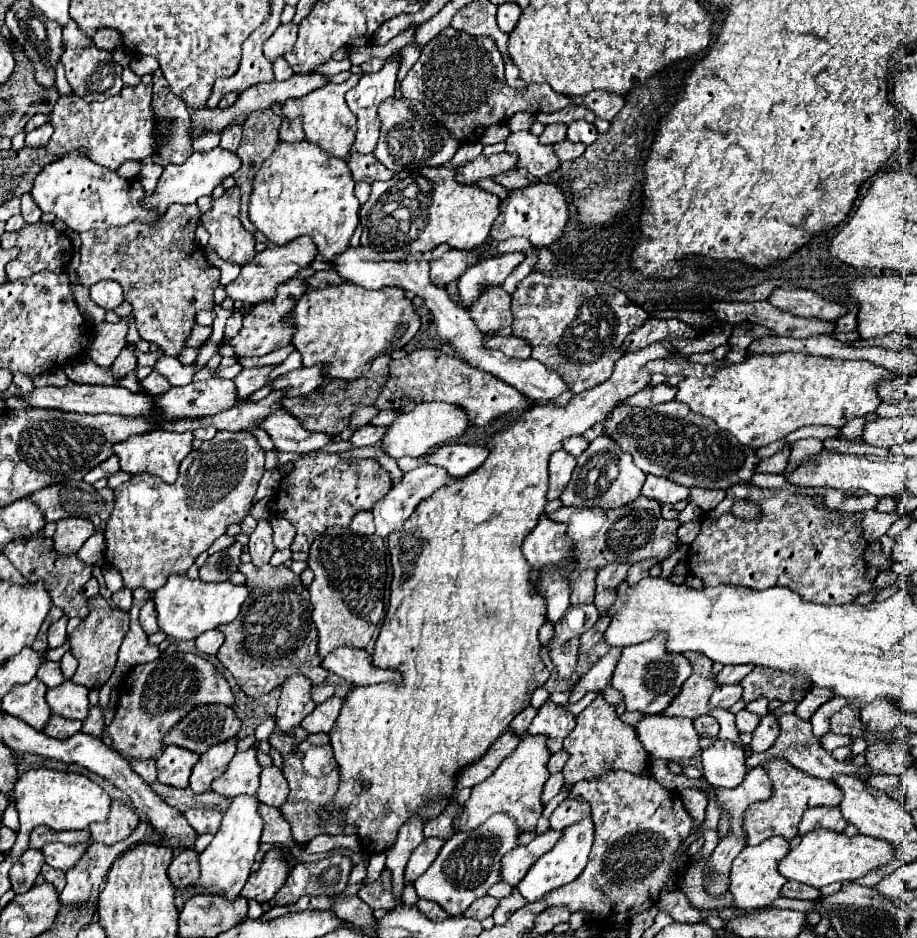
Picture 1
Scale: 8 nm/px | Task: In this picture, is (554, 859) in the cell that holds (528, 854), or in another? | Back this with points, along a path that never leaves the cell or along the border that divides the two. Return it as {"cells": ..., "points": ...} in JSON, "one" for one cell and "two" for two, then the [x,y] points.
{"cells":"two","points":[[515,887],[524,878],[528,869],[542,855],[545,855],[556,846],[563,831]]}

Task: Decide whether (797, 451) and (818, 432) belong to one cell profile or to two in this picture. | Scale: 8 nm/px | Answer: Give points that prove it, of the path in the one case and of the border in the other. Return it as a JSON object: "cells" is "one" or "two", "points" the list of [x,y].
{"cells":"two","points":[[790,445],[792,445],[792,443],[795,443],[796,441],[799,441],[800,439],[805,438],[816,438],[824,442]]}

